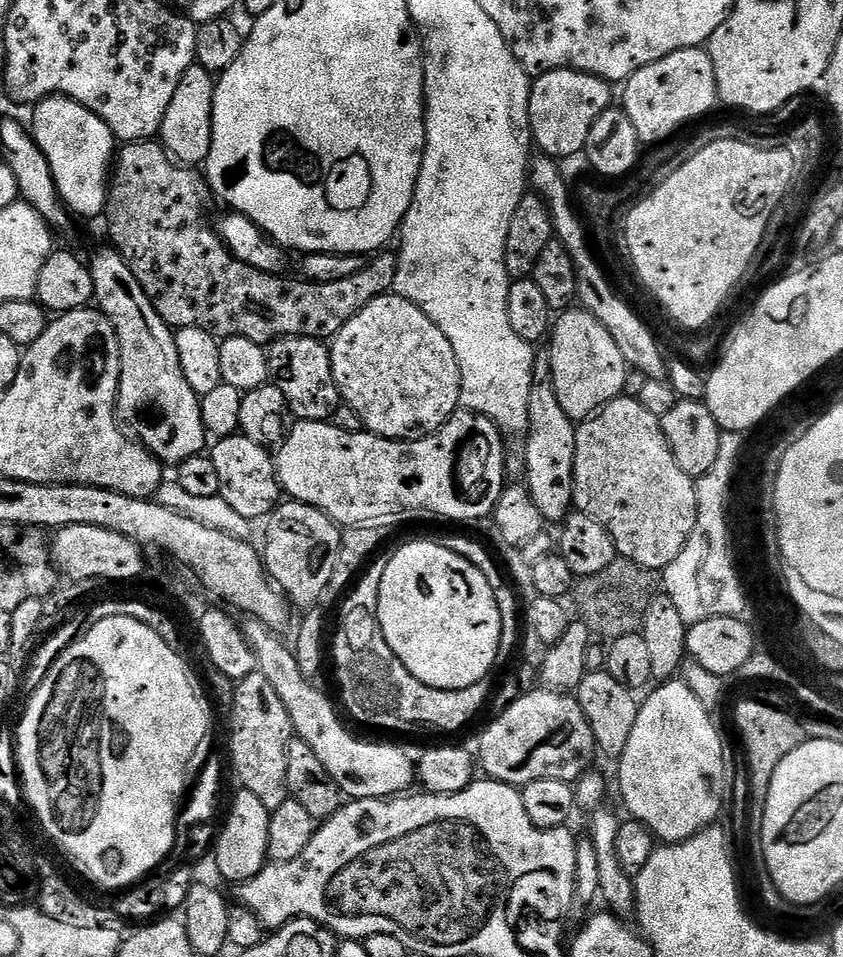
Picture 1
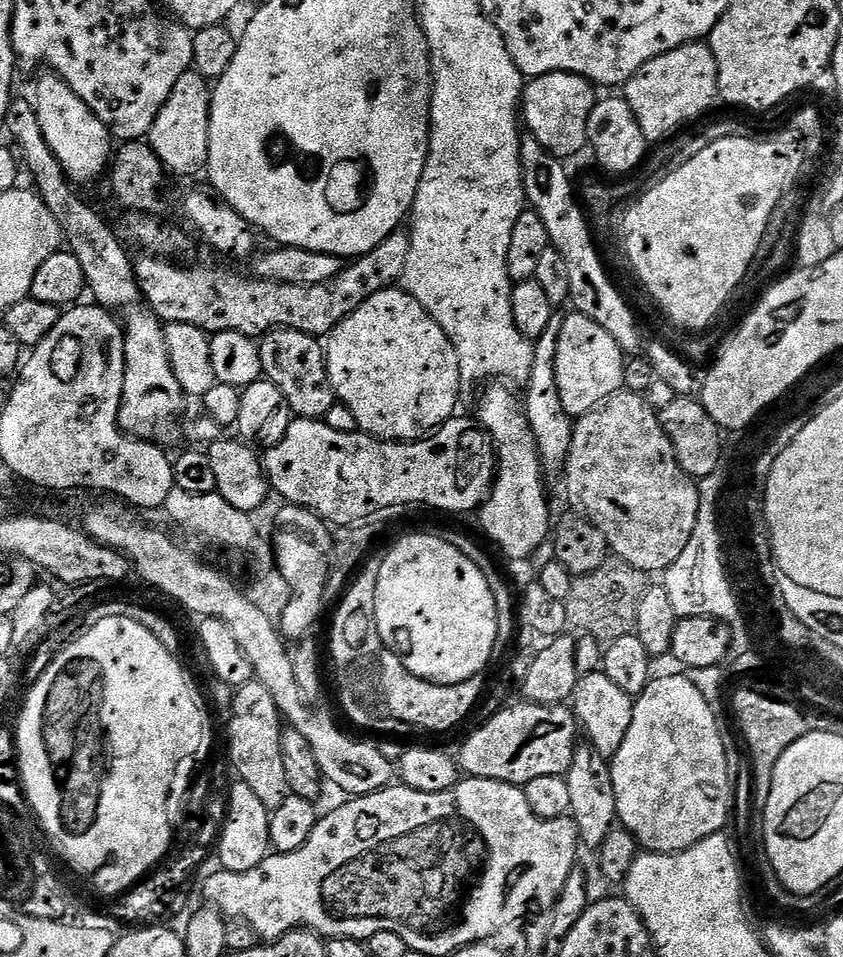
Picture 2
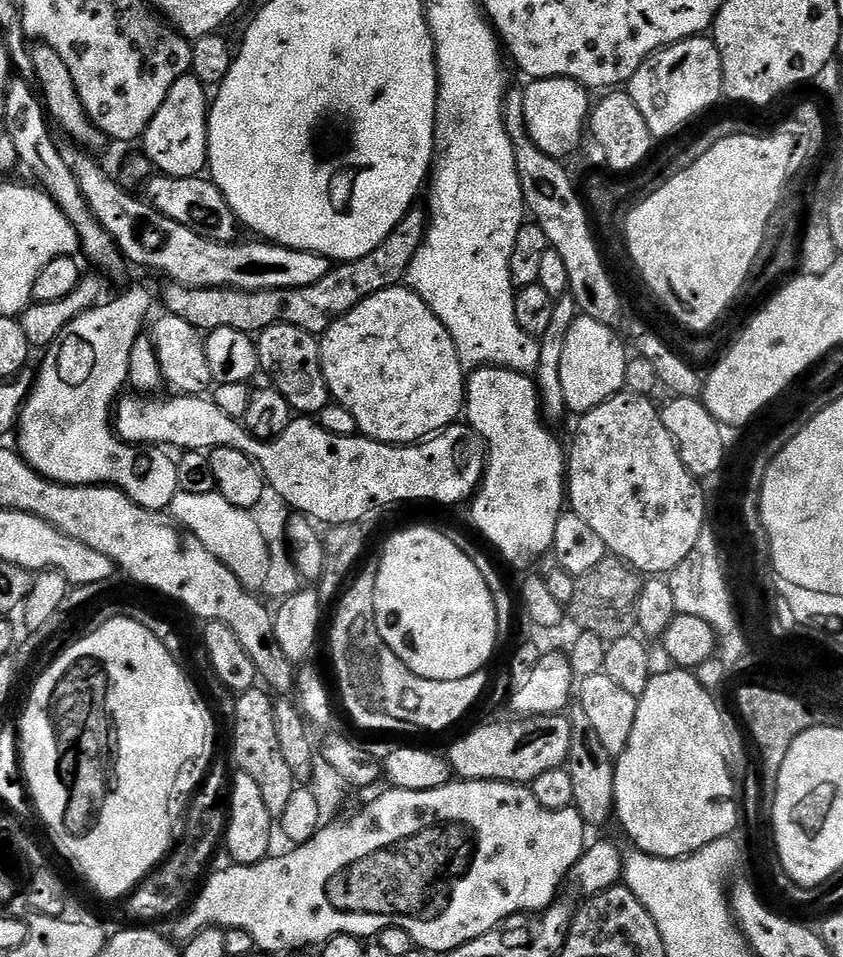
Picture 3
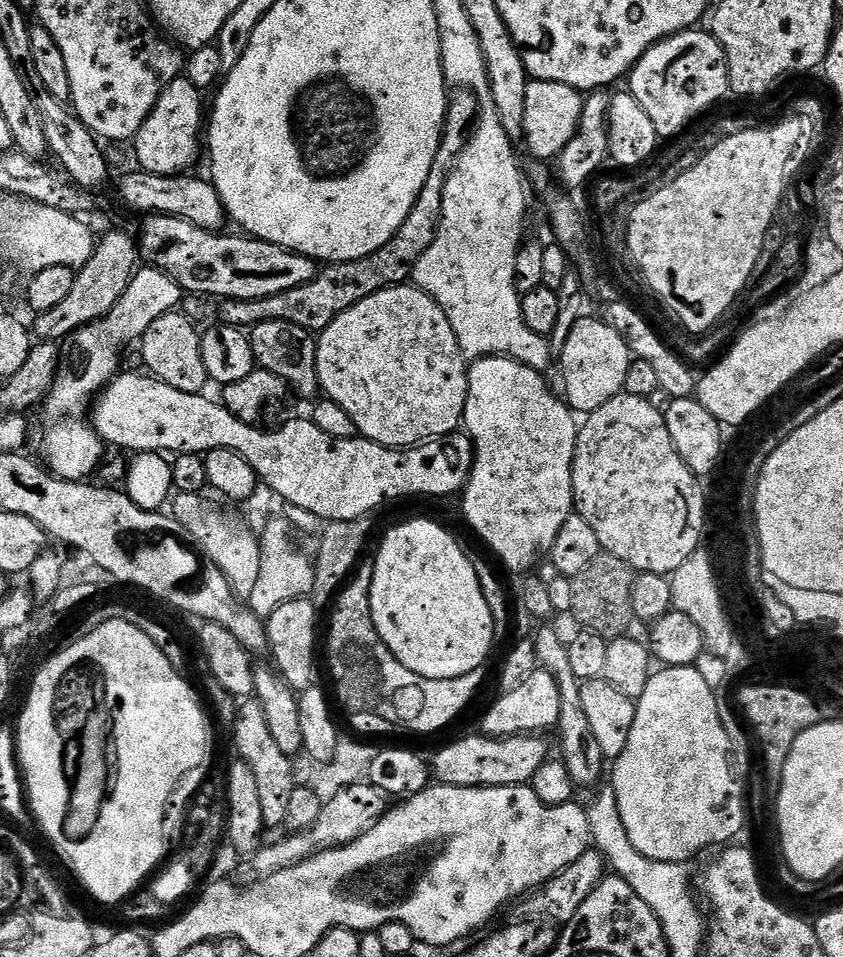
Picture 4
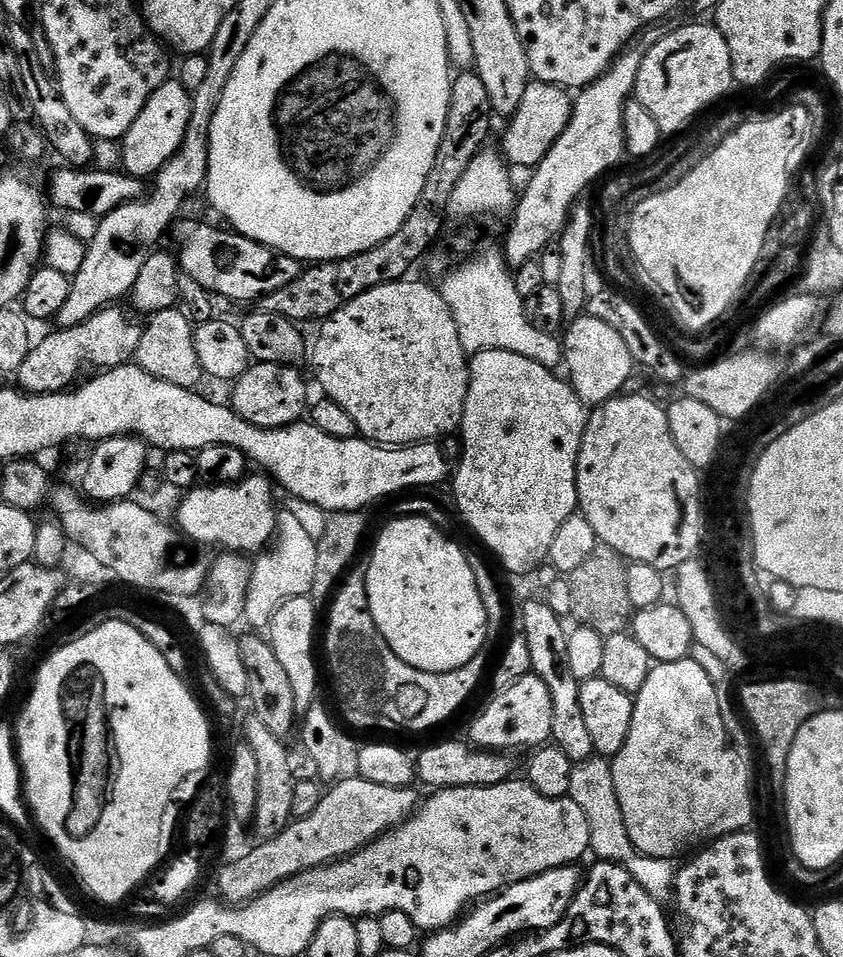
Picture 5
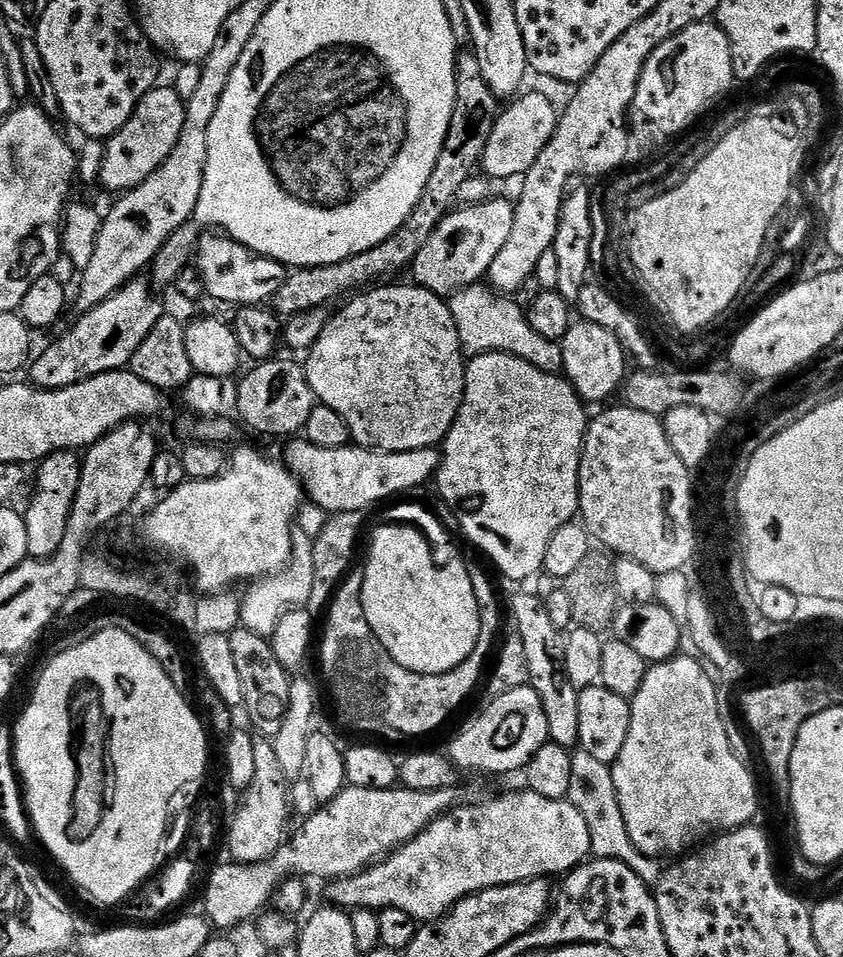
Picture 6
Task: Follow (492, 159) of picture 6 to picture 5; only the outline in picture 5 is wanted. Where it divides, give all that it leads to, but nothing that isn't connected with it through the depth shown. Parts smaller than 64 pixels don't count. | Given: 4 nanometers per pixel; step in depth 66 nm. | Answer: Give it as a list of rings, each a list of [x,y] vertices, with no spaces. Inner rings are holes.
[[[530,82],[526,86],[526,95],[522,98],[522,106],[507,121],[508,129],[504,132],[504,148],[502,155],[509,165],[517,164],[520,168],[535,169],[536,165],[546,158],[550,146],[558,142],[562,130],[570,122],[573,97],[565,89],[554,84]]]

